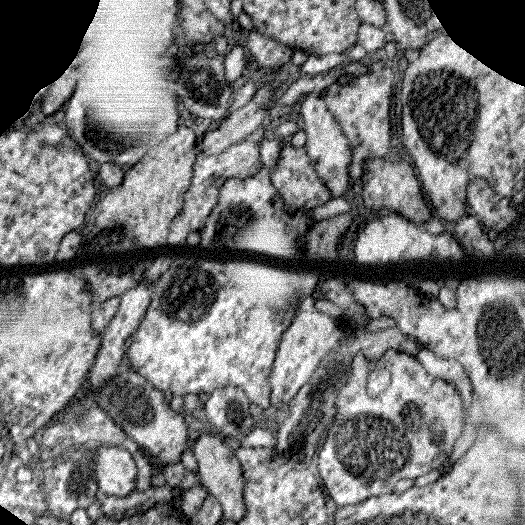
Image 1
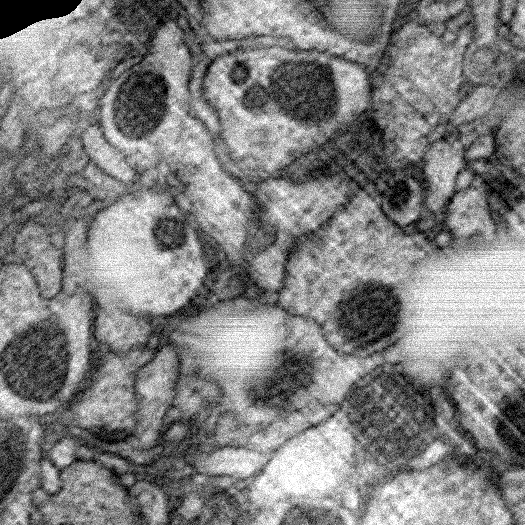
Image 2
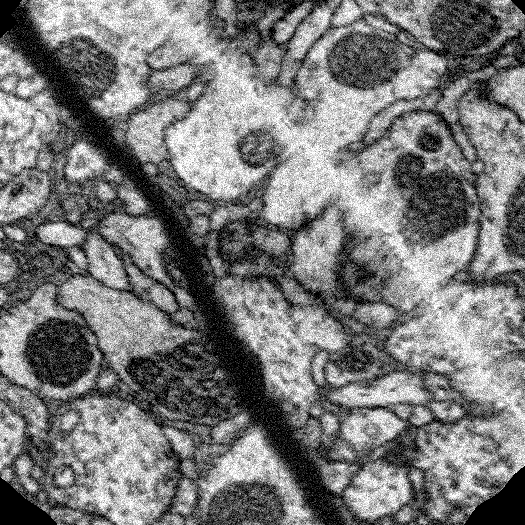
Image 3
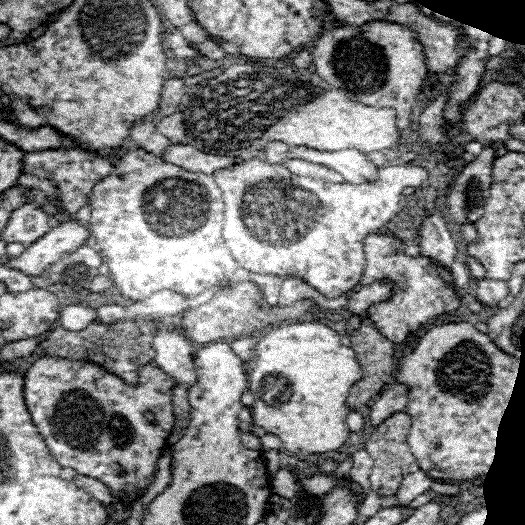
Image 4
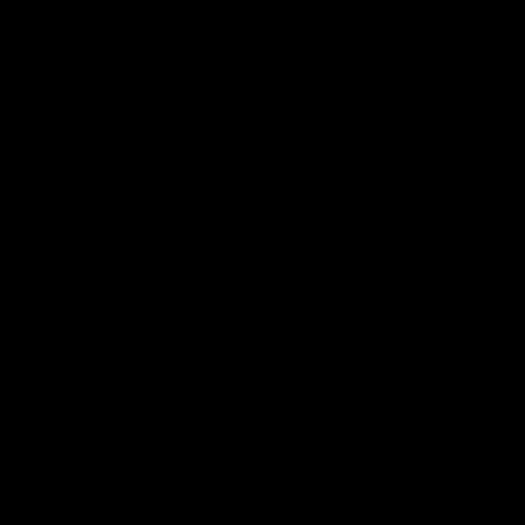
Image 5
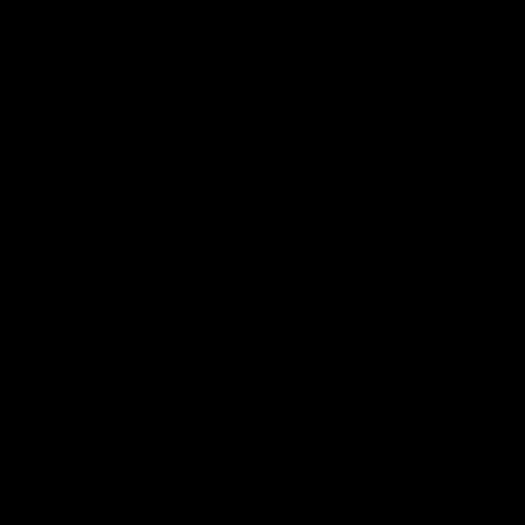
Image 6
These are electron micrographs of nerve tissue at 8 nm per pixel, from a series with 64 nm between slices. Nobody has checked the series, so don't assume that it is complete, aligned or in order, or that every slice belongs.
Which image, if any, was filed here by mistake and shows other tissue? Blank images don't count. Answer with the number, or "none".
none

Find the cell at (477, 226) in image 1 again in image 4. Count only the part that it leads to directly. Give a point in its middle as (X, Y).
(394, 400)

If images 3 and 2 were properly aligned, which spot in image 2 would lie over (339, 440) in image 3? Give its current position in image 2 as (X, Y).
(468, 239)

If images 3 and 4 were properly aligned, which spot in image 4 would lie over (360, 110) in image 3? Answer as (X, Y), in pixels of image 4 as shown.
(192, 467)

